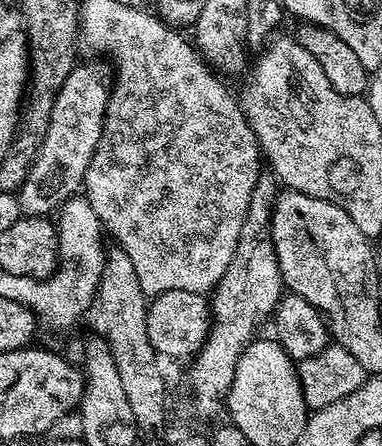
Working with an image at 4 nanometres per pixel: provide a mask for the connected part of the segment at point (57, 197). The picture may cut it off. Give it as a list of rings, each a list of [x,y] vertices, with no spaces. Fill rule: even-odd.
[[[88,58],[71,70],[55,97],[37,156],[16,193],[23,215],[47,217],[83,187],[92,154],[102,136],[112,85],[113,67],[105,59]]]

